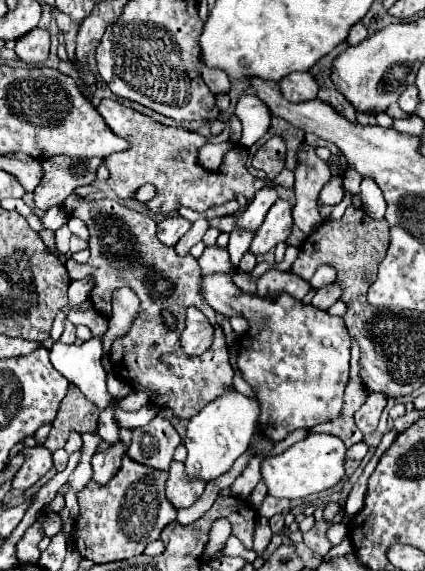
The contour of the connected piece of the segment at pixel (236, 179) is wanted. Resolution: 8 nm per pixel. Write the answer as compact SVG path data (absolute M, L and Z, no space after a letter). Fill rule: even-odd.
M102 99L102 103L98 105L98 113L104 117L104 121L108 123L108 127L118 135L118 137L124 137L128 143L130 143L130 149L124 151L124 153L116 153L116 155L110 155L106 157L106 165L110 169L110 179L108 179L108 185L112 187L112 191L120 197L120 199L134 199L134 193L140 185L144 183L152 183L158 193L152 201L148 201L148 209L152 213L164 213L164 215L170 215L170 213L176 213L178 207L190 207L194 211L204 211L204 209L210 209L210 207L216 207L216 205L222 205L222 203L228 203L232 201L238 193L242 193L244 197L252 197L258 189L262 189L266 185L266 181L274 179L282 169L284 169L284 153L286 153L286 145L282 141L282 137L274 135L270 137L270 141L266 141L266 179L256 179L248 173L246 169L246 159L248 159L248 151L244 147L236 147L232 151L228 151L224 155L224 161L220 165L220 175L218 173L204 173L202 167L198 165L198 149L208 143L208 137L202 137L198 133L190 133L182 127L166 127L166 125L160 125L156 121L152 121L148 115L142 115L138 111L132 111L112 99Z

